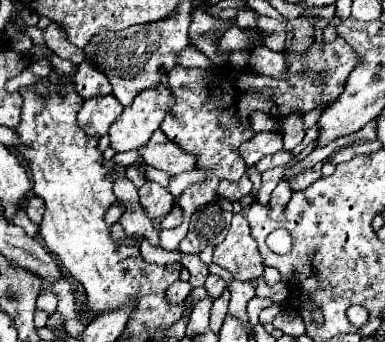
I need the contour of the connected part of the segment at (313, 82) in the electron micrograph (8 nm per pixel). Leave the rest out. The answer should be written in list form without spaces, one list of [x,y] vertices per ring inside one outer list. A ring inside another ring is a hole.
[[[210,32],[210,34],[206,34],[206,38],[202,36],[196,42],[198,50],[204,52],[214,62],[214,66],[209,67],[209,71],[213,75],[208,75],[208,70],[182,68],[182,66],[176,66],[168,74],[170,90],[176,98],[176,104],[170,108],[170,114],[166,114],[166,118],[162,120],[160,128],[172,142],[182,146],[190,154],[196,154],[198,168],[208,168],[210,174],[202,184],[194,184],[194,186],[186,188],[178,198],[177,203],[183,210],[184,219],[182,224],[174,230],[160,232],[160,246],[164,250],[178,250],[180,240],[188,234],[192,212],[196,212],[204,204],[212,202],[212,198],[216,196],[218,180],[222,180],[222,178],[238,180],[244,174],[246,164],[242,162],[242,158],[238,158],[238,146],[244,140],[254,136],[254,130],[250,126],[250,114],[254,110],[262,110],[262,112],[272,114],[274,118],[282,118],[294,110],[310,112],[312,108],[316,108],[320,104],[326,106],[326,104],[334,102],[338,98],[338,94],[342,94],[346,78],[358,62],[358,56],[346,44],[346,40],[336,38],[330,44],[322,44],[322,46],[314,44],[310,48],[310,52],[304,54],[302,58],[288,56],[288,62],[290,62],[288,78],[276,80],[276,78],[254,74],[250,70],[238,72],[231,68],[228,63],[228,54],[216,54],[218,50],[214,46],[214,38],[216,38],[216,34]],[[210,96],[216,96],[216,98],[212,102],[208,102]]]

